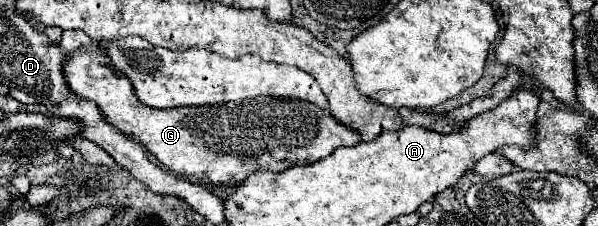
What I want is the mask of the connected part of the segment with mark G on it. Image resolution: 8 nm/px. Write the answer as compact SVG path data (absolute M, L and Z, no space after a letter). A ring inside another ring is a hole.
M83 46L69 54L65 62L65 78L69 82L69 88L79 94L81 98L97 102L101 114L105 114L105 120L109 120L113 126L117 126L121 132L131 134L137 138L155 158L169 168L173 174L189 176L205 186L237 186L243 182L249 174L255 170L273 170L281 172L297 164L313 164L325 156L329 156L333 150L341 146L353 146L359 144L359 134L349 130L347 126L333 122L331 114L323 112L315 104L293 100L293 98L273 98L273 96L261 96L261 98L247 98L243 104L229 102L229 104L209 104L209 106L183 106L183 108L171 108L171 110L157 110L141 104L133 92L133 86L129 78L119 74L111 58L97 46Z

